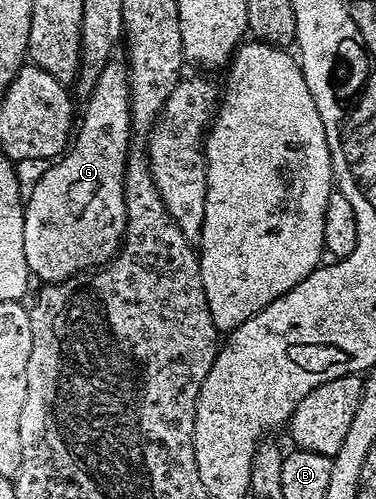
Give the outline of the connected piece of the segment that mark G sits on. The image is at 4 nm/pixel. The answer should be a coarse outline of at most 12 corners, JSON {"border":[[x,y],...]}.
{"border":[[128,64],[24,204],[45,284],[109,263],[126,229]]}

